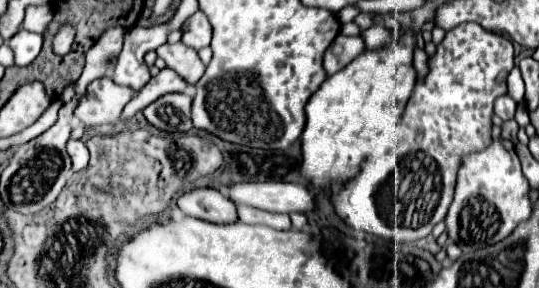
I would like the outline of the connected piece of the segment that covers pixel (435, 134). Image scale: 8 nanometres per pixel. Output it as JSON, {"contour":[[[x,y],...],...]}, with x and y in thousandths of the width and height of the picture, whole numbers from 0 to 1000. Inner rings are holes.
{"contour":[[[859,80],[829,108],[826,135],[811,156],[811,184],[796,205],[796,260],[788,288],[774,288],[755,358],[744,420],[748,476],[737,497],[737,517],[725,517],[707,545],[681,545],[655,622],[618,649],[614,691],[625,747],[655,795],[733,837],[774,837],[792,823],[833,733],[859,538],[866,545],[911,503],[915,358],[926,330],[941,323],[941,260],[955,226],[952,198],[952,149],[941,128],[907,115],[885,80]]]}

